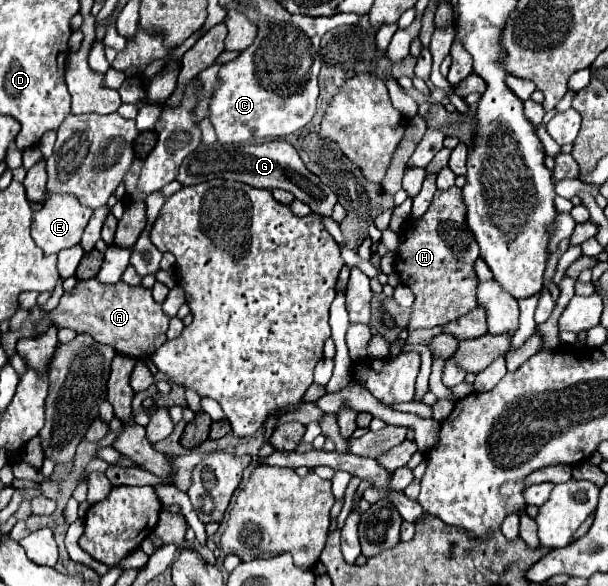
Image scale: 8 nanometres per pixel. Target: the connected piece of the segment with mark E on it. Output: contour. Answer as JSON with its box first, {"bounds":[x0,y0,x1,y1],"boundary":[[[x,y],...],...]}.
{"bounds":[31,194,93,256],"boundary":[[[49,194],[43,208],[33,214],[31,236],[45,256],[79,244],[93,210],[81,206],[71,194]]]}

